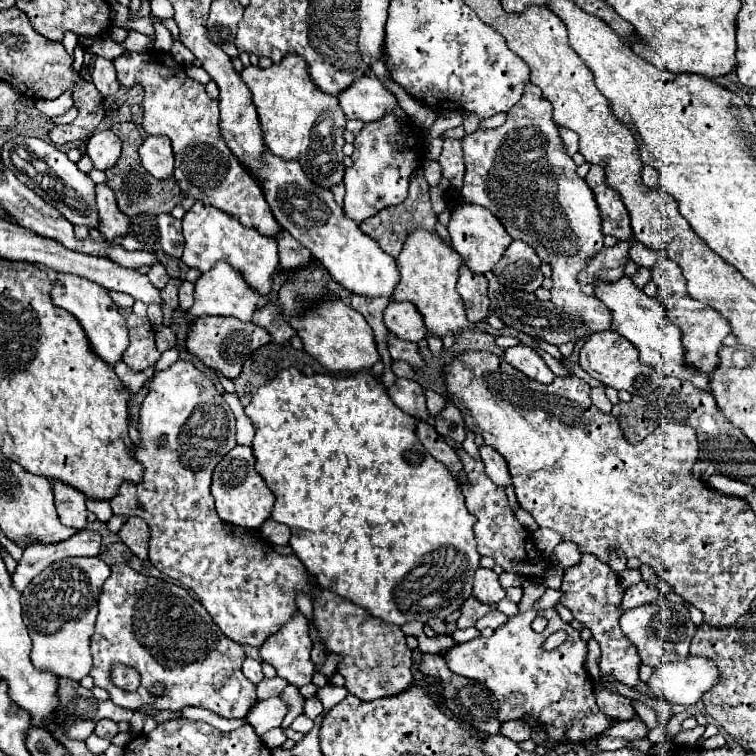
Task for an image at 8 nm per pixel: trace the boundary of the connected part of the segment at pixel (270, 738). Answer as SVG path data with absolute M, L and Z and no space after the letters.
M281 727L272 729L267 735L263 735L263 743L265 743L269 749L273 749L273 747L281 747L285 741L287 741L287 735L285 735L285 731L283 731Z

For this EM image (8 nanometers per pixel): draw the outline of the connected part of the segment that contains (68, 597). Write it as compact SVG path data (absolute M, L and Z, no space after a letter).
M69 557L53 563L47 571L37 575L21 593L23 603L23 621L29 629L29 637L33 641L31 661L39 671L51 671L57 677L69 677L81 681L91 671L91 651L89 639L95 631L97 619L97 597L101 593L103 583L109 579L111 569L99 557Z

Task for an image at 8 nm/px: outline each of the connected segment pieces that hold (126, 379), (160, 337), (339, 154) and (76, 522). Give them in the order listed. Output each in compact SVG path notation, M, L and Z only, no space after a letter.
M117 363L117 365L115 365L115 373L117 373L117 377L123 381L123 385L129 389L131 399L139 393L139 387L143 387L145 379L154 375L154 371L154 367L151 367L144 372L135 372L131 371L125 363Z
M162 325L155 330L155 342L157 349L161 354L174 347L176 341L176 336L169 327Z
M287 55L279 65L261 69L249 65L243 69L241 79L253 93L253 103L259 113L267 149L283 161L301 163L305 175L319 187L331 189L345 177L343 167L343 131L347 117L339 99L323 93L307 73L307 63L299 55Z
M53 481L53 495L55 495L55 507L59 513L59 519L67 527L85 529L87 525L85 495L63 481Z

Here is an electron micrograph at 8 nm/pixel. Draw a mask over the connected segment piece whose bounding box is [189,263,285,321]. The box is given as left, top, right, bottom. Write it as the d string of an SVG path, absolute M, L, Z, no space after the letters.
M217 263L213 269L209 269L207 273L203 273L197 281L195 281L195 303L193 307L189 309L189 313L193 317L203 317L203 315L231 315L231 317L237 317L241 321L251 321L251 315L255 311L255 307L261 307L263 303L277 303L277 291L279 291L279 285L283 283L283 275L277 273L273 277L273 293L269 297L259 297L251 291L251 287L245 283L245 279L235 271L231 269L227 263Z

